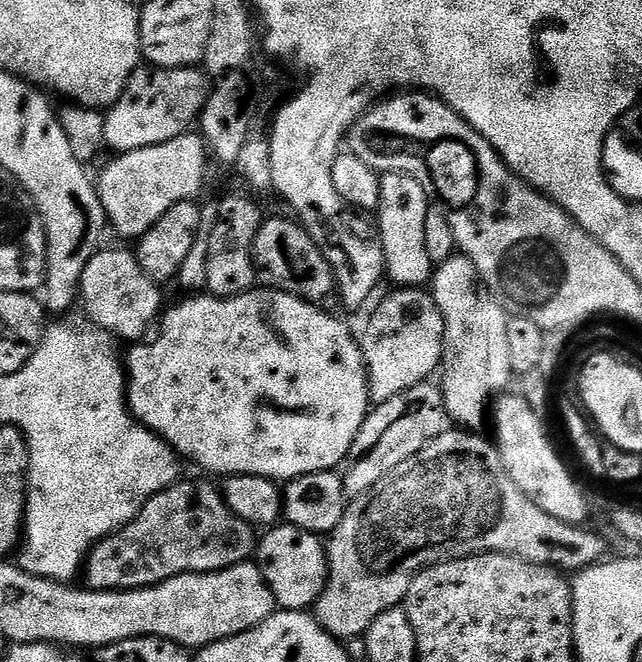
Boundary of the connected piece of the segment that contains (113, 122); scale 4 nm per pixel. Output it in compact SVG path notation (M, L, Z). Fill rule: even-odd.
M144 66L132 73L128 84L124 87L124 93L116 99L115 104L107 109L104 117L105 138L104 143L113 153L119 154L138 150L146 146L158 146L170 142L170 138L178 138L184 135L197 123L200 111L204 103L208 101L210 81L199 67L190 68L157 68Z

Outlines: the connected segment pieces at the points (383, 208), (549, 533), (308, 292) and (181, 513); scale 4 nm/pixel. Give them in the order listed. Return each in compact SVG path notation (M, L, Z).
M385 172L380 176L380 206L378 211L374 216L374 224L378 229L378 239L380 241L381 248L384 249L384 271L386 273L387 279L390 281L393 280L393 285L402 287L402 288L419 288L421 286L427 285L429 281L432 279L432 273L434 271L434 265L432 263L432 259L430 258L430 254L426 254L426 210L430 207L430 199L428 200L428 192L429 189L425 187L423 188L420 185L421 181L417 179L415 176L408 176L404 172Z
M445 430L438 438L428 441L418 454L394 466L378 486L355 497L344 511L342 522L331 532L326 544L328 581L316 599L314 615L337 640L347 642L355 636L363 636L378 614L401 607L410 582L431 564L478 556L482 552L505 552L507 556L520 556L535 564L548 564L575 574L581 568L601 563L609 555L607 542L598 533L591 532L591 527L568 524L546 514L542 506L534 503L512 481L491 439L483 440L472 430L452 431Z
M269 215L258 230L252 247L252 257L257 269L262 273L262 284L278 292L289 292L291 296L302 298L317 306L323 300L337 295L336 275L330 262L322 254L320 247L310 238L303 224L284 216Z
M181 479L166 490L151 496L142 510L124 528L111 532L88 551L82 569L82 580L89 589L98 592L125 592L128 588L148 588L182 574L191 572L221 572L235 564L253 559L258 547L258 536L234 510L228 508L221 489L200 480Z

